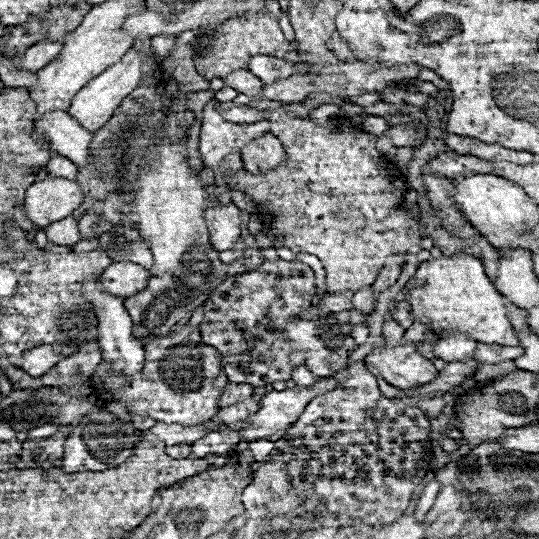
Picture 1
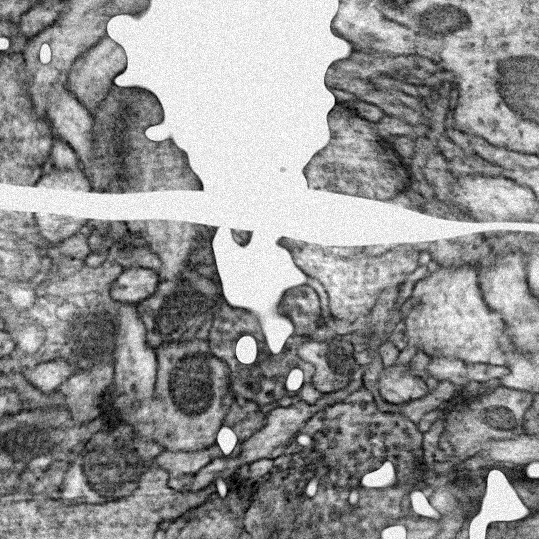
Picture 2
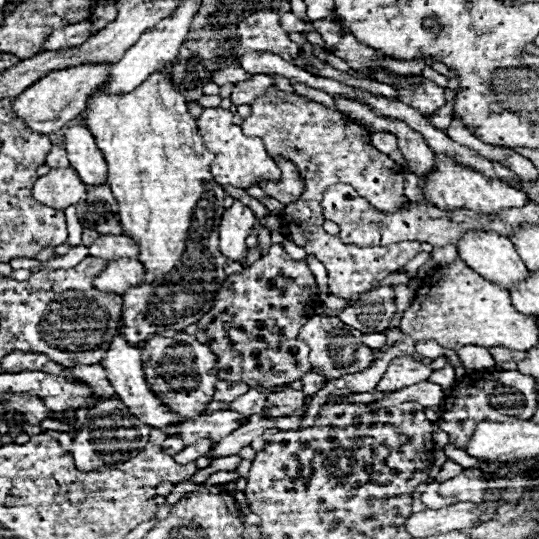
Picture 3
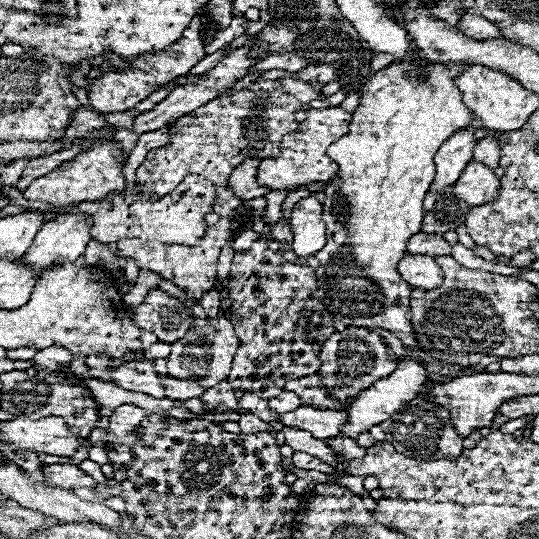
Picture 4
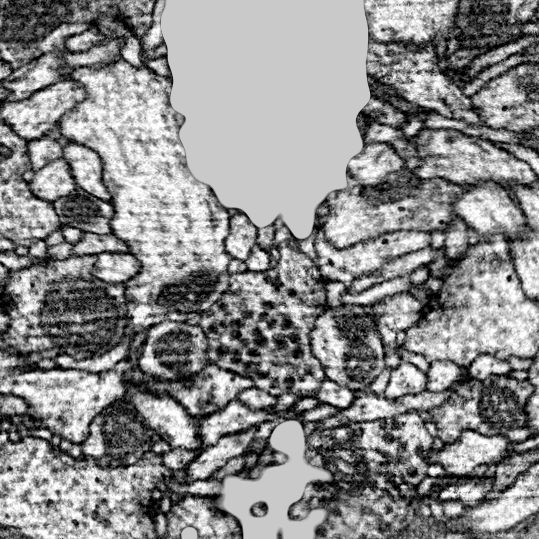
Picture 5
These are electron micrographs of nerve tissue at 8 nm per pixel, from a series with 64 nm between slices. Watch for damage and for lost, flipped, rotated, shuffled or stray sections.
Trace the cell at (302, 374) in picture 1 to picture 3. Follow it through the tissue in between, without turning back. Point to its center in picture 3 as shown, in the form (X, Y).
(312, 383)

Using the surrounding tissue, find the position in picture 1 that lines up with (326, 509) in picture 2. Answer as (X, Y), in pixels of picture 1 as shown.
(332, 501)

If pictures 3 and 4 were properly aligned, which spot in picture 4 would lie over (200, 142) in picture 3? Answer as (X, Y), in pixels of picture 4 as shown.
(347, 140)

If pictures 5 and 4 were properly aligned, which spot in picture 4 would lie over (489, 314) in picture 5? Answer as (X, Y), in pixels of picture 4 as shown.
(59, 316)

